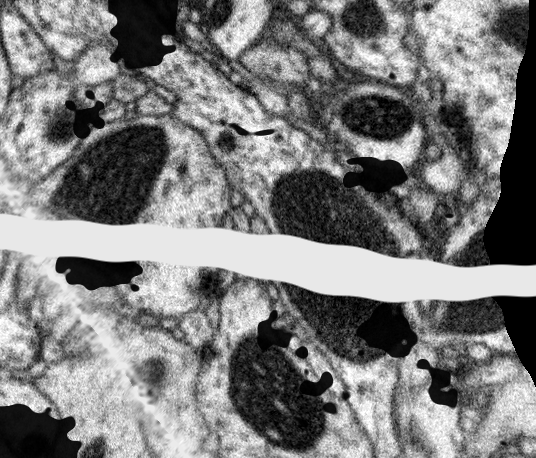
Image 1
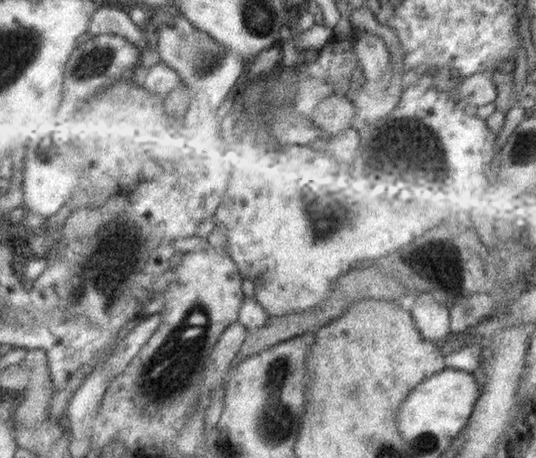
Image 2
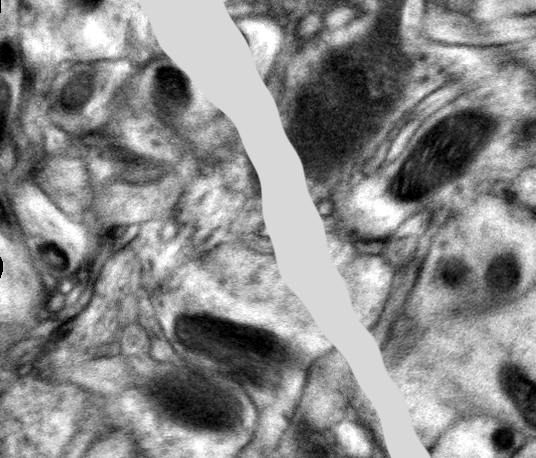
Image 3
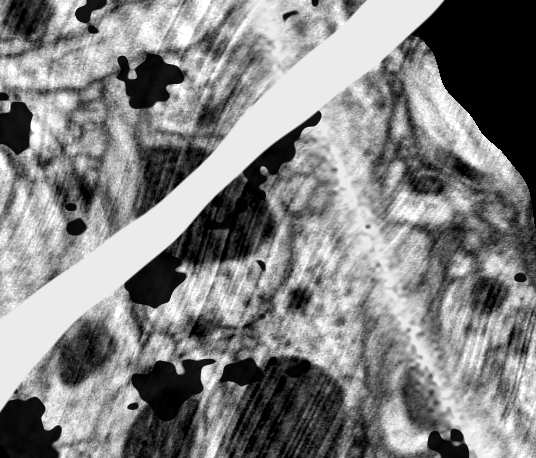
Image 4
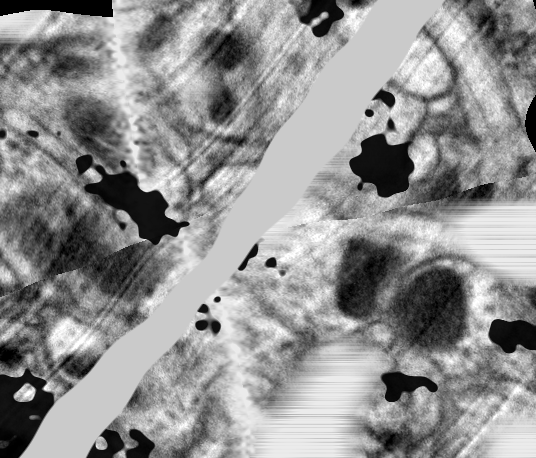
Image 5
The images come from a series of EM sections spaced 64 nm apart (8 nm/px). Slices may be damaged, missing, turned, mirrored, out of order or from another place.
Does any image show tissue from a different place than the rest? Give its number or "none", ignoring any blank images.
none

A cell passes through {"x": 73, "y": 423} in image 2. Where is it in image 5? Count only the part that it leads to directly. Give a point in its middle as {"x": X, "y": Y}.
{"x": 18, "y": 119}

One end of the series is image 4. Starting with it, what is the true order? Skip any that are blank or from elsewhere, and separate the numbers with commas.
4, 1, 3, 5, 2

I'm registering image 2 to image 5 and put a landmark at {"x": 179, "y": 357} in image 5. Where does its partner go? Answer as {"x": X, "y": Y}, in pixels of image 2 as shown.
{"x": 137, "y": 168}

